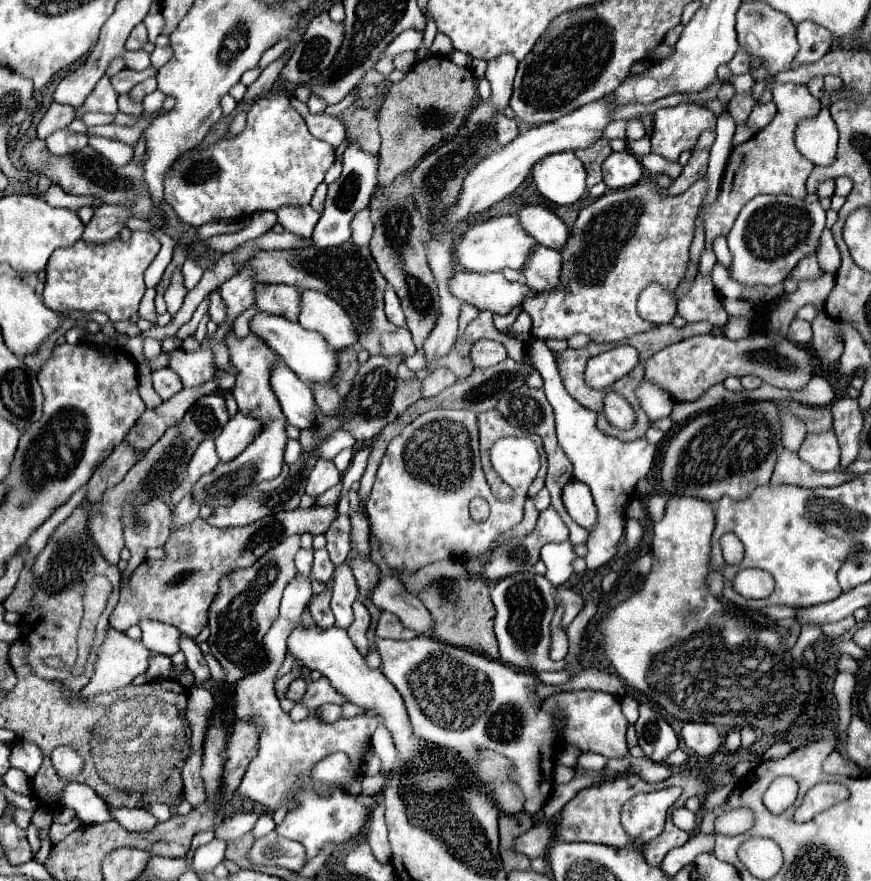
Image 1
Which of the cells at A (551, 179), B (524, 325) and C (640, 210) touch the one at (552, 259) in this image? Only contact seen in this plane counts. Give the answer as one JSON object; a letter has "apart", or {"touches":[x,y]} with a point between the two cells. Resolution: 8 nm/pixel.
{"A":"apart","B":"apart","C":{"touches":[559,277]}}

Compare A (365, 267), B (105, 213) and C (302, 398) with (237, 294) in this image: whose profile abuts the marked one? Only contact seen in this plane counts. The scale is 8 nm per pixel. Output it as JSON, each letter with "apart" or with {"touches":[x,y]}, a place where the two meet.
{"A":{"touches":[254,272]},"B":"apart","C":"apart"}

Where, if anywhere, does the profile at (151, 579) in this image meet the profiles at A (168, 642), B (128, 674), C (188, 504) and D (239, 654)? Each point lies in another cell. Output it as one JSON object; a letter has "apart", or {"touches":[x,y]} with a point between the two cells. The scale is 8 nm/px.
{"A":{"touches":[162,622]},"B":{"touches":[116,629]},"C":{"touches":[186,523]},"D":{"touches":[245,568]}}

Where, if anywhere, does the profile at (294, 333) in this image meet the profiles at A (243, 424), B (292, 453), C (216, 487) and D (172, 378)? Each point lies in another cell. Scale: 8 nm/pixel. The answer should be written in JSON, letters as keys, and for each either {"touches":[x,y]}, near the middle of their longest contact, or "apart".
{"A":"apart","B":"apart","C":{"touches":[267,345]},"D":"apart"}

